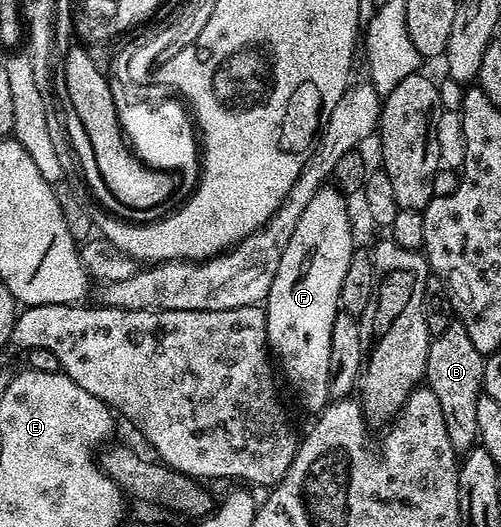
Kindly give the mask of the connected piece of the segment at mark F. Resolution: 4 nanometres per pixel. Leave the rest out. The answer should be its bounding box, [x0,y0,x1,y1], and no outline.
[265,187,357,415]

